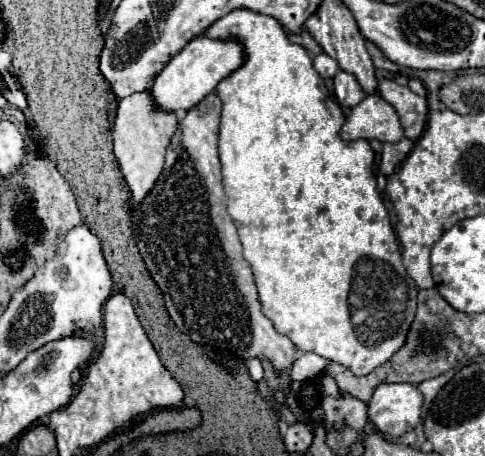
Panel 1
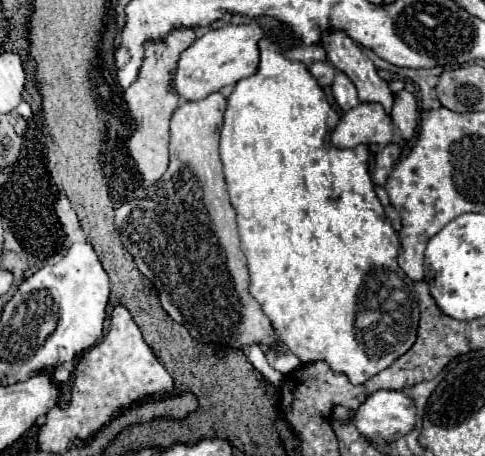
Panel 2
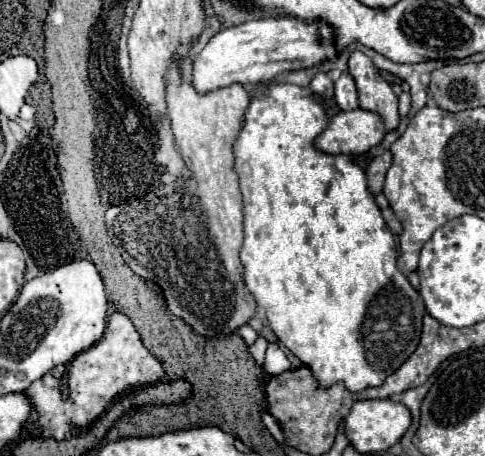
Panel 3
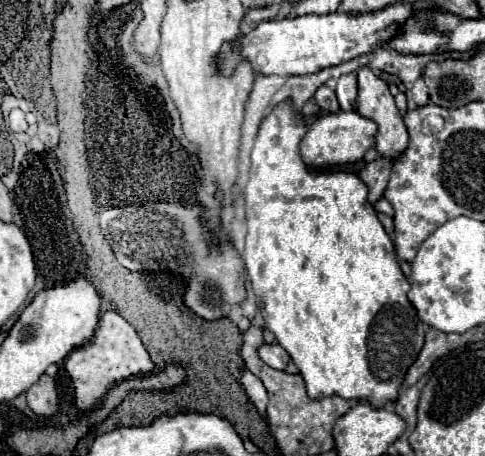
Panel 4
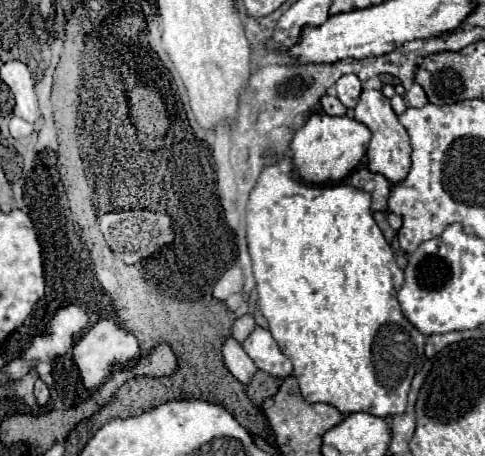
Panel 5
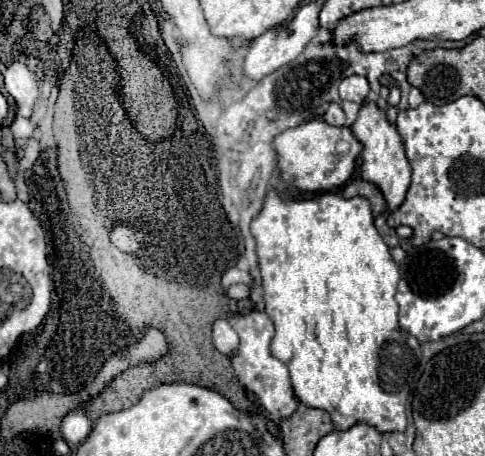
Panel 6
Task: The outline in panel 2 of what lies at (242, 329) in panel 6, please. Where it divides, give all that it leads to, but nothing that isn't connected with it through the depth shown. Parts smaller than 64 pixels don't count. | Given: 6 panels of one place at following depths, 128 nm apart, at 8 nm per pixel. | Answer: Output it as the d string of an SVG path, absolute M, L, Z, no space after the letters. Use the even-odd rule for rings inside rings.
M272 348L266 352L266 358L268 358L268 364L272 368L280 370L282 374L290 374L292 370L296 370L302 364L294 354L280 354L280 352L272 350Z

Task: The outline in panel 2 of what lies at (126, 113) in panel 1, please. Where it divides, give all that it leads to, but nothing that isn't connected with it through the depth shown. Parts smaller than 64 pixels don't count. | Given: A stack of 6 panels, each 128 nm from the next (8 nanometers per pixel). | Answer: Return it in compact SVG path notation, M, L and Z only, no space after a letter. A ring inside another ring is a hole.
M178 28L178 30L172 30L164 40L148 42L140 74L138 74L136 82L128 90L124 90L124 100L128 104L130 116L136 122L134 132L128 138L124 138L124 146L130 154L130 158L134 160L134 168L142 178L143 187L149 187L160 180L160 176L168 168L168 138L170 138L168 122L170 122L174 110L180 106L180 98L172 90L172 72L176 68L180 54L194 40L196 40L194 30Z

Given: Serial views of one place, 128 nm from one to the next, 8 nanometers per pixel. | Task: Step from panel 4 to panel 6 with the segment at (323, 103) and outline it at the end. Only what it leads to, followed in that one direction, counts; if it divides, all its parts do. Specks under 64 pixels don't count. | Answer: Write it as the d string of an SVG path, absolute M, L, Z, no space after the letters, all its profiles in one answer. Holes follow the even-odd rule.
M332 102L332 104L328 106L326 114L324 114L324 120L326 120L328 124L332 124L332 126L342 126L344 120L346 120L346 116L344 116L344 110L340 108L340 104Z

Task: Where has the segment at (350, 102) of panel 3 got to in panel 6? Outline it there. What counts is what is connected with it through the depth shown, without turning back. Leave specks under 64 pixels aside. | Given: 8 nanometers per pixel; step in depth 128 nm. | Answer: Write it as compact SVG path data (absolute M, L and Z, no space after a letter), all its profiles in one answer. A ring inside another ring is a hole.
M348 76L340 82L340 98L362 104L370 92L368 80L364 76Z

